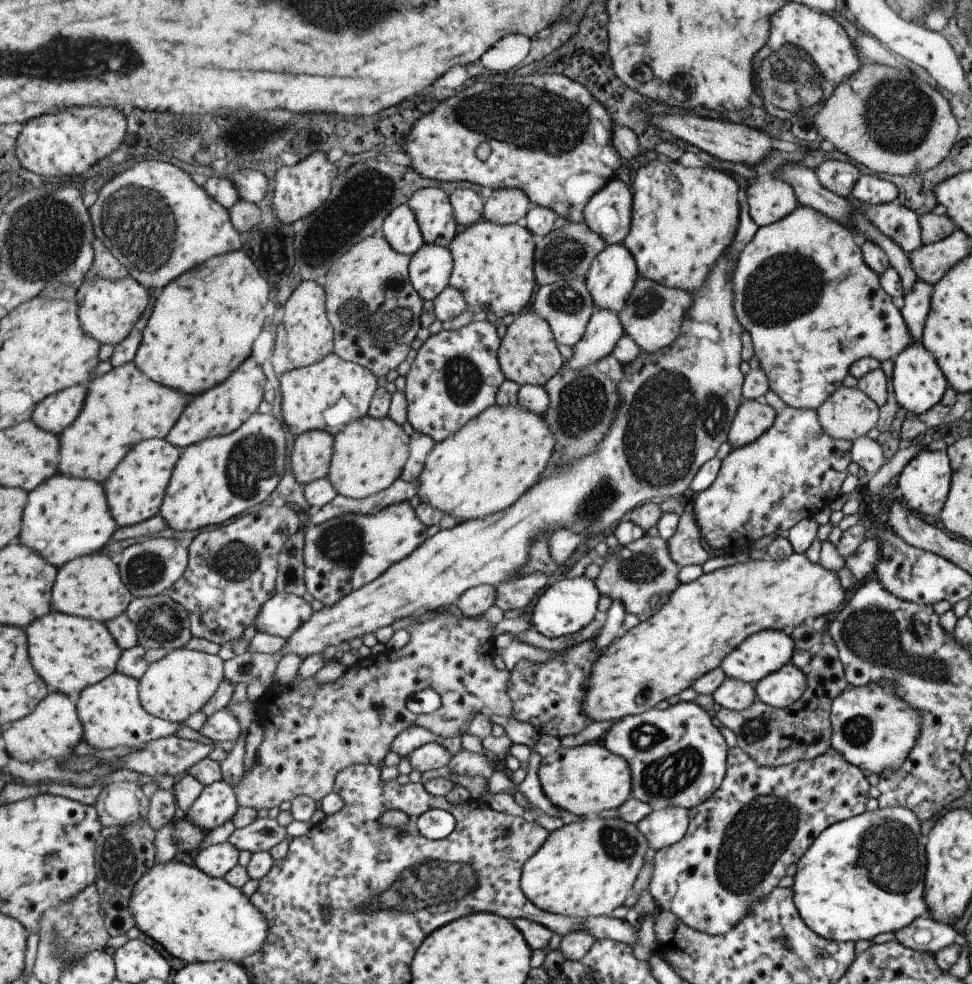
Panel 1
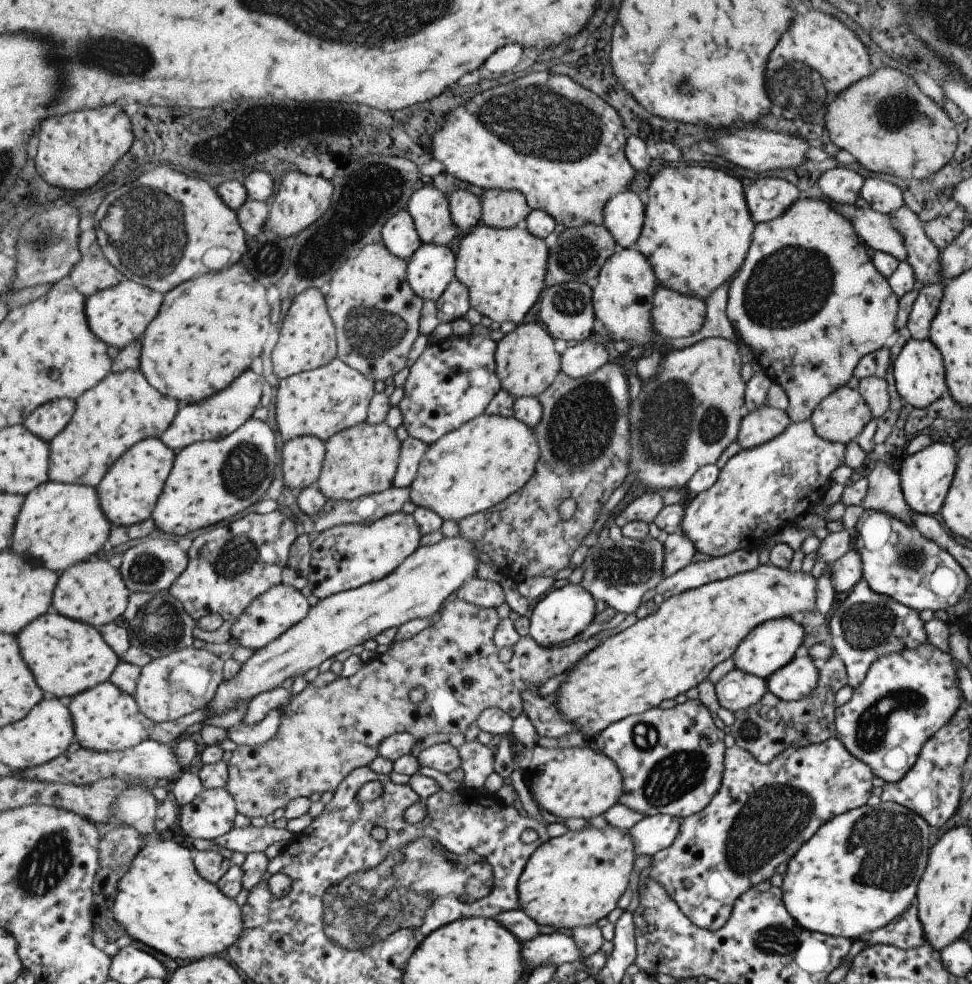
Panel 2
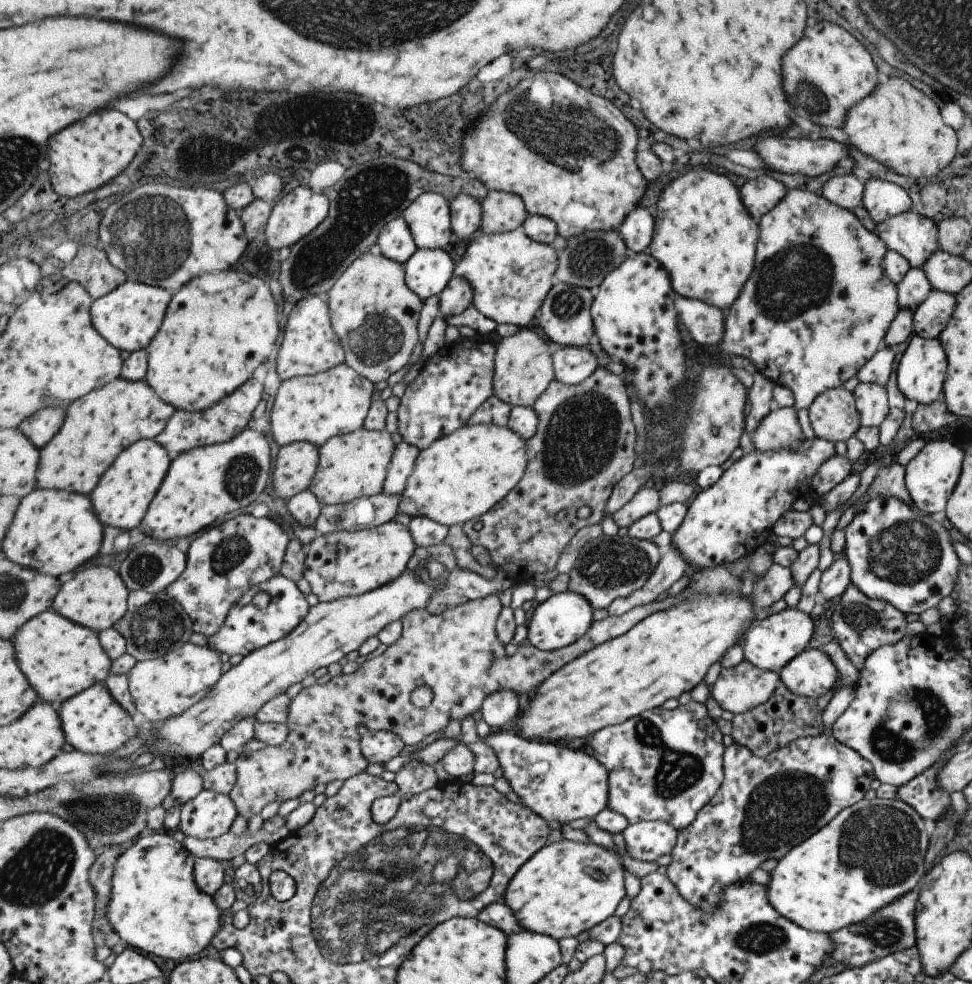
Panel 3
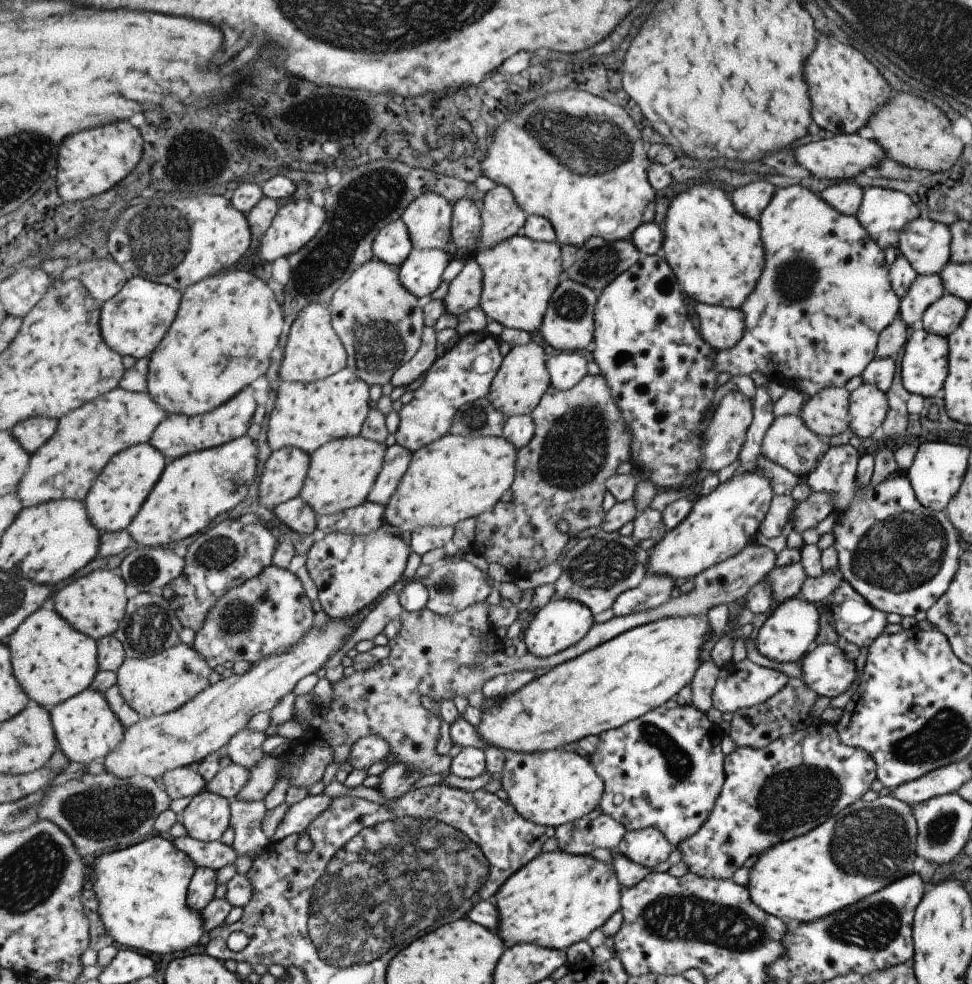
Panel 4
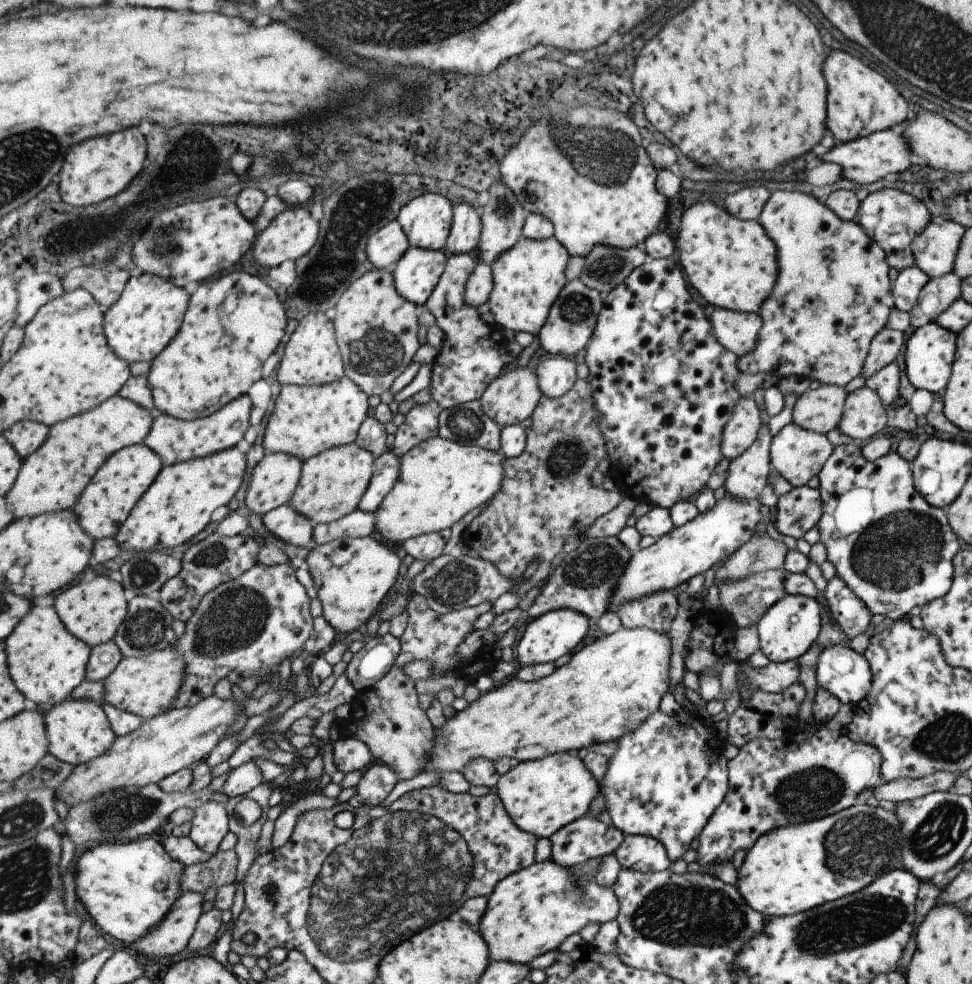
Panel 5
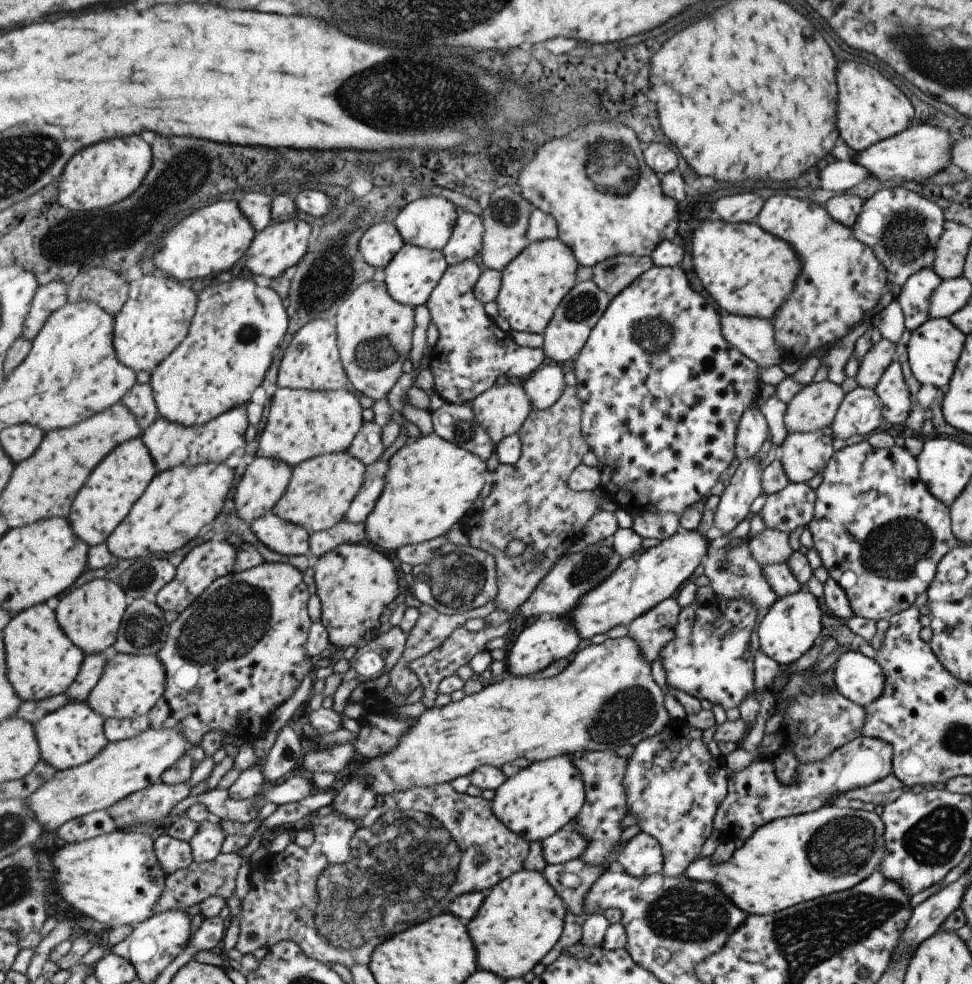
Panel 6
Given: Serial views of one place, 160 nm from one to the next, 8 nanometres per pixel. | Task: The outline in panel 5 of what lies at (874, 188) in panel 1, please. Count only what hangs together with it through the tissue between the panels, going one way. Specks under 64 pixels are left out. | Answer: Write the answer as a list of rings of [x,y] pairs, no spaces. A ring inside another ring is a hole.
[[[885,188],[866,194],[863,200],[858,201],[857,214],[852,218],[863,232],[874,240],[884,252],[888,266],[897,272],[914,264],[910,249],[911,241],[924,229],[930,220],[928,208],[914,196],[903,191]]]

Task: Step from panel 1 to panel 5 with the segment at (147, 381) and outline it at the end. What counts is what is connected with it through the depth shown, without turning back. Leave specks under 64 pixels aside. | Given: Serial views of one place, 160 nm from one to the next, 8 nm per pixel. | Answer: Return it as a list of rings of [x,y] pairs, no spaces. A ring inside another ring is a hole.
[[[117,394],[99,404],[97,414],[93,408],[87,414],[79,414],[67,422],[55,424],[41,452],[35,452],[33,456],[24,459],[15,488],[7,496],[9,504],[13,504],[13,512],[17,512],[15,519],[75,508],[97,472],[116,452],[148,439],[156,417],[156,411],[152,412]]]

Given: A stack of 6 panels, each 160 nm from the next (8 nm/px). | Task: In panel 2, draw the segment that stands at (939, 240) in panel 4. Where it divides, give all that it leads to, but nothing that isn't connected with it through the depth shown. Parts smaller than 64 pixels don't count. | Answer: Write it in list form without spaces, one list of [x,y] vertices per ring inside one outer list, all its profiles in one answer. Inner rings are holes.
[[[825,198],[821,199],[827,201],[833,210],[836,210],[841,216],[849,220],[850,224],[853,225],[854,231],[860,236],[865,245],[870,246],[874,251],[890,254],[898,261],[906,260],[906,248],[902,236],[891,226],[888,214],[883,214],[873,209],[861,209],[855,205],[840,205]]]

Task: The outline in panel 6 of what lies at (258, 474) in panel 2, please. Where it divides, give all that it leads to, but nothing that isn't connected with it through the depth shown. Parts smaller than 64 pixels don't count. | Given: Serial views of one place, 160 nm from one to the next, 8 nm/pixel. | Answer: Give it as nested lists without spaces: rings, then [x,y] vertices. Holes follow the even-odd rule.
[[[224,463],[181,465],[157,472],[145,494],[136,502],[128,518],[107,539],[115,557],[138,559],[147,554],[168,557],[193,538],[204,535],[224,509],[231,494],[235,472]]]

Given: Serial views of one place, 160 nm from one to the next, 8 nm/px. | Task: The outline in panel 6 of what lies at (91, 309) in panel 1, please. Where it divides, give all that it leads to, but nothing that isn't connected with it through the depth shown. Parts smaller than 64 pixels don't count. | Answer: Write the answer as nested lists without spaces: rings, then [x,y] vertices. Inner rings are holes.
[[[145,275],[132,282],[127,302],[116,317],[114,344],[119,360],[136,370],[155,371],[190,333],[197,305],[198,288],[191,283]]]

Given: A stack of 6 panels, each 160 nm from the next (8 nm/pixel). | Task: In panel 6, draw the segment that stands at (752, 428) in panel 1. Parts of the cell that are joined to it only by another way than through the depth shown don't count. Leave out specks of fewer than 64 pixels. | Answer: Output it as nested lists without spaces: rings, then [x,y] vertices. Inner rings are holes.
[[[819,429],[807,431],[806,433],[787,433],[785,440],[773,453],[778,458],[785,476],[791,483],[806,483],[813,478],[817,472],[822,472],[823,468],[834,453],[831,447],[832,436],[821,433]]]

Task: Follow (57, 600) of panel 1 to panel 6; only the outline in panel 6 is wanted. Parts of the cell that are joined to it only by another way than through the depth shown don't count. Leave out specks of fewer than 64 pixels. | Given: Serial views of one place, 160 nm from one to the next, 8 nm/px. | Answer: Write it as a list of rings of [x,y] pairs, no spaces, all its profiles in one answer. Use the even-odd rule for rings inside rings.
[[[93,579],[65,594],[55,610],[56,619],[60,627],[87,656],[112,652],[128,610],[127,596],[124,588],[115,580]]]

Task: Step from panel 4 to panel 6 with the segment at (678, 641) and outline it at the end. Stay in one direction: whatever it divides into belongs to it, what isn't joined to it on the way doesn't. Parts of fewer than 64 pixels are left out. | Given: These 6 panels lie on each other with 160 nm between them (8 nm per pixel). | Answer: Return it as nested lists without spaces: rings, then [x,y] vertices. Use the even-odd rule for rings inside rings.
[[[629,636],[621,637],[618,639],[607,639],[605,642],[598,645],[592,644],[580,650],[570,665],[561,672],[560,675],[543,678],[537,676],[524,676],[520,677],[513,674],[507,674],[504,677],[492,680],[484,685],[478,693],[472,695],[465,695],[460,701],[450,702],[445,706],[440,707],[435,705],[433,708],[426,709],[416,720],[416,723],[408,730],[408,734],[400,740],[399,746],[396,750],[389,751],[387,755],[381,755],[367,759],[363,762],[356,762],[354,766],[354,776],[349,778],[349,781],[357,777],[368,777],[368,784],[374,790],[376,795],[390,795],[417,787],[430,787],[440,785],[443,783],[452,783],[456,778],[469,777],[473,771],[485,765],[493,765],[503,768],[504,764],[512,763],[517,759],[527,758],[536,763],[537,760],[549,760],[559,755],[575,754],[575,752],[585,751],[614,751],[619,746],[636,746],[643,742],[646,738],[655,736],[657,733],[664,731],[665,724],[670,722],[665,708],[663,708],[663,694],[661,688],[657,686],[655,678],[651,676],[651,665],[641,652],[636,640],[631,639]]]

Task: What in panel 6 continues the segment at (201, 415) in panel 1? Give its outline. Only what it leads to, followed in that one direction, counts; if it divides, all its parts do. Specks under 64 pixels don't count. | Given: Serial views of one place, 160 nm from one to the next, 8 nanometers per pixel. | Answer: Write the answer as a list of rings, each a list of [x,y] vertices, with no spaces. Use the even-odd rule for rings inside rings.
[[[241,405],[239,408],[232,408],[207,424],[194,427],[186,427],[159,416],[141,437],[152,452],[158,472],[162,472],[181,465],[224,463],[237,448],[245,446],[247,428],[249,428],[247,408],[246,405]]]

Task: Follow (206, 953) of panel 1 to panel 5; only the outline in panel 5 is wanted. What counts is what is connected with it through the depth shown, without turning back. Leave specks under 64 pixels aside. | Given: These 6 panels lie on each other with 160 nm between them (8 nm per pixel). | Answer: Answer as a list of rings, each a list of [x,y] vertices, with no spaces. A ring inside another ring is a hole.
[[[144,837],[135,842],[107,842],[85,851],[77,865],[77,896],[92,920],[113,939],[135,944],[153,928],[157,928],[171,914],[176,902],[184,895],[181,880],[184,879],[186,865],[179,862],[164,842],[153,837]]]

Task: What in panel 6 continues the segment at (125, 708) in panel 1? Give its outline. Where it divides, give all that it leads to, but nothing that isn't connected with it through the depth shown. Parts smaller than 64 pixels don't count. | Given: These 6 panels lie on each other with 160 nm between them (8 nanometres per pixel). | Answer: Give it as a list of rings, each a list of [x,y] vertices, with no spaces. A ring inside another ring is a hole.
[[[87,701],[69,703],[55,712],[46,714],[36,725],[42,760],[57,771],[75,768],[96,758],[110,740],[105,730],[106,718]]]

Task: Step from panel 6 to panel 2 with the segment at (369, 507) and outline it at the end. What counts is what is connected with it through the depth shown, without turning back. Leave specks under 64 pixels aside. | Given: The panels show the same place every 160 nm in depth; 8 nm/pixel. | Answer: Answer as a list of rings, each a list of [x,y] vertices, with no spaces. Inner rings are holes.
[[[408,436],[402,442],[400,461],[394,478],[394,486],[409,488],[420,469],[421,461],[430,446],[422,440]]]

